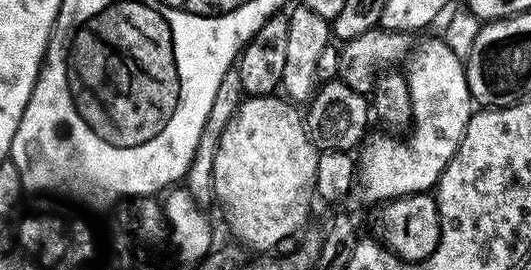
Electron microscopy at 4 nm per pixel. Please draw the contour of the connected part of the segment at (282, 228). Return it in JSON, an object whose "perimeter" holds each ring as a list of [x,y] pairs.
{"perimeter":[[[280,94],[271,96],[250,96],[241,99],[238,110],[230,118],[226,130],[222,130],[220,141],[218,142],[218,154],[214,154],[214,190],[216,191],[214,200],[224,211],[224,216],[228,219],[228,228],[237,236],[239,243],[245,249],[257,248],[255,251],[260,254],[269,250],[276,250],[283,240],[291,241],[309,223],[308,215],[312,212],[312,200],[316,196],[316,171],[318,170],[318,149],[312,145],[312,139],[308,136],[308,129],[304,126],[304,118],[301,109],[292,100]]]}

